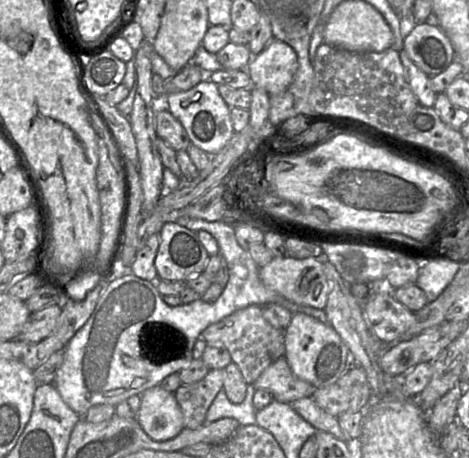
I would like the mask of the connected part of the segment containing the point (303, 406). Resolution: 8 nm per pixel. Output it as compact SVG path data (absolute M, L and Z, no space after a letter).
M303 397L289 404L316 430L328 432L343 442L352 440L341 430L338 417L326 413L311 397Z

